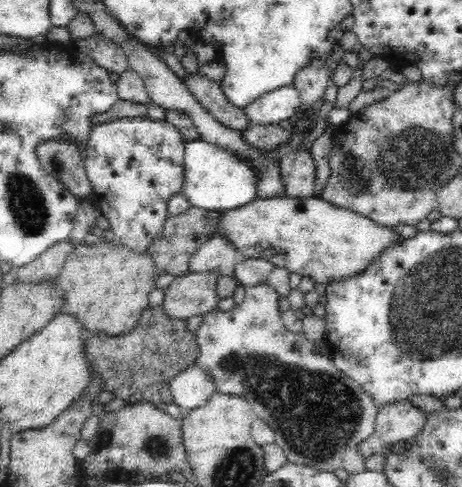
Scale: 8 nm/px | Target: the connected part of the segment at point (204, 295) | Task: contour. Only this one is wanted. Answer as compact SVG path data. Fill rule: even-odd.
M218 271L184 274L164 289L164 305L169 317L189 319L204 316L218 308L221 299L216 293L216 282L220 278Z

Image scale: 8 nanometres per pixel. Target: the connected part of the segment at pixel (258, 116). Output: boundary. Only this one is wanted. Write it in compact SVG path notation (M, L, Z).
M288 85L263 94L245 106L244 113L252 125L277 125L289 119L302 106L298 89Z

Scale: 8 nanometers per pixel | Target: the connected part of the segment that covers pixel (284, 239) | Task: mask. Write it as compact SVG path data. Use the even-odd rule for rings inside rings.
M316 197L272 199L256 198L250 204L228 212L222 212L219 226L212 236L224 236L237 249L238 258L267 260L274 266L283 266L288 271L303 277L310 277L315 283L341 282L363 272L383 251L403 242L392 228L376 224L375 221L356 212L338 208Z

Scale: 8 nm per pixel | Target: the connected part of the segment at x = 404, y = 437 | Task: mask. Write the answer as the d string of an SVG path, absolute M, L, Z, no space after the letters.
M398 401L382 405L375 418L372 436L361 444L364 460L374 453L382 453L383 447L400 441L409 441L425 424L427 414L410 401Z

